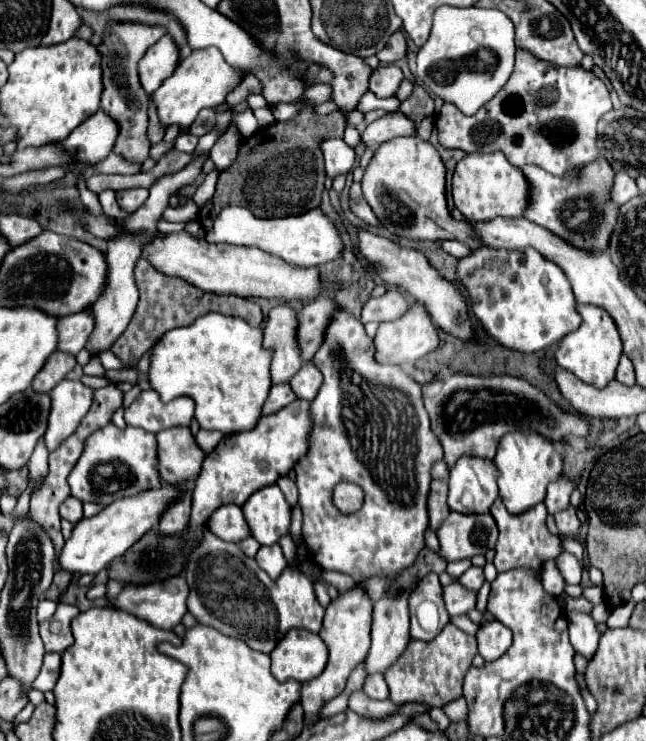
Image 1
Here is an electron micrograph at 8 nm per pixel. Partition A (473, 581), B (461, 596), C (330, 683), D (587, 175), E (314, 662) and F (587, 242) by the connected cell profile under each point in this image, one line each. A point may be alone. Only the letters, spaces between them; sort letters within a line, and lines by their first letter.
A
B
C
D F
E

